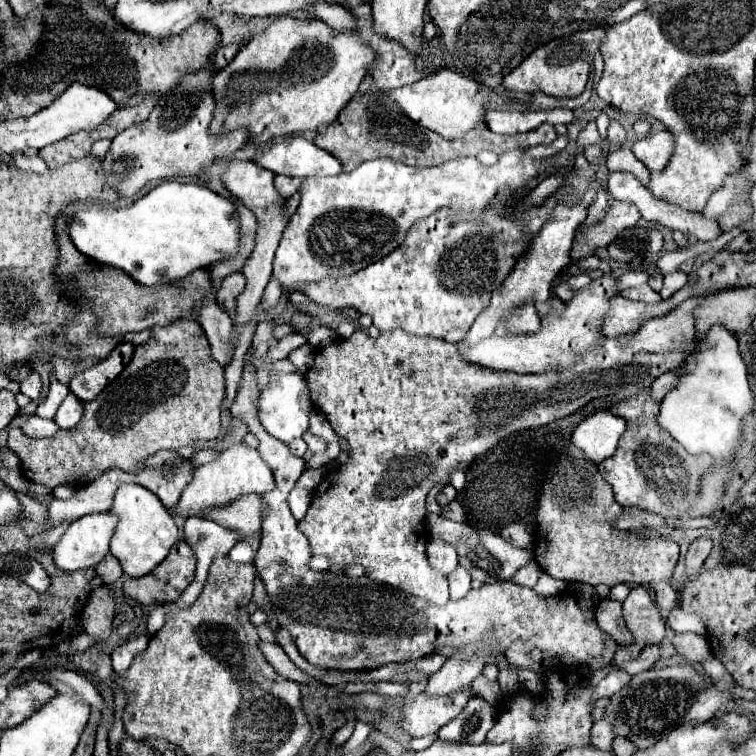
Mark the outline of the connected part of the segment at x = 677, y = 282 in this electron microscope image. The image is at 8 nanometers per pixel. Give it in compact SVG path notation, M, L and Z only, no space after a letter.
M673 271L669 275L665 275L663 279L663 289L661 289L661 299L669 299L675 291L679 291L683 285L687 285L689 277L683 271Z

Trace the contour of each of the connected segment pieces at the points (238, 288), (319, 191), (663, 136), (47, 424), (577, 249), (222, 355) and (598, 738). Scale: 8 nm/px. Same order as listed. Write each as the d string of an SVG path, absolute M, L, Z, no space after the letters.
M233 273L233 275L225 277L219 291L217 291L217 295L215 295L217 303L223 305L225 309L233 311L235 309L235 299L243 291L243 287L245 287L245 277L241 273Z
M517 147L517 149L505 151L503 155L499 155L499 161L497 161L495 165L491 165L491 167L487 167L487 165L479 163L475 157L451 159L451 161L447 161L447 163L439 165L439 167L427 167L427 169L409 167L409 165L403 165L403 163L399 163L399 161L379 157L379 159L373 159L373 161L365 161L365 163L361 163L361 165L359 165L357 169L353 169L351 173L341 173L341 175L335 175L335 177L309 177L309 179L305 179L305 181L303 181L303 185L301 185L301 189L299 189L301 205L299 205L297 213L291 217L289 225L285 227L283 237L281 237L281 243L279 243L279 247L277 247L275 261L273 261L273 277L275 277L275 279L279 279L283 287L295 287L295 285L301 285L301 283L313 283L313 281L319 281L319 279L325 279L325 277L335 277L335 273L339 273L339 275L351 275L351 273L355 273L355 271L365 269L369 263L379 261L379 257L385 257L387 253L395 251L395 249L403 243L403 239L405 239L407 231L413 227L413 223L417 223L419 219L429 217L433 211L439 211L441 207L449 207L449 209L453 209L453 211L457 211L457 213L467 213L467 215L479 213L479 211L483 211L483 209L487 209L487 207L493 207L493 203L497 203L497 201L499 201L499 203L505 203L509 197L513 197L513 193L517 193L517 191L521 191L521 189L531 187L531 185L533 185L539 177L543 177L543 175L549 175L549 173L553 173L553 171L557 171L557 169L567 167L567 161L569 161L569 153L567 153L567 151L557 153L557 155L553 155L553 157L547 157L547 159L535 159L535 157L529 157L529 155L525 155L525 151L527 151L525 147Z
M669 131L651 133L633 143L633 153L649 171L661 171L673 153L673 137Z
M29 415L21 423L21 431L25 431L25 435L37 439L37 437L53 437L59 431L59 427L53 419L43 419L39 415Z
M615 201L603 219L597 221L597 225L583 227L575 235L575 243L571 247L571 259L583 259L591 255L597 247L607 247L623 229L635 227L639 221L639 211L637 207L627 207L623 201Z
M209 301L199 309L197 321L203 327L209 343L211 343L213 357L225 367L231 359L229 339L231 339L231 333L233 333L233 321L215 301Z
M595 721L593 729L591 729L591 745L597 749L611 749L613 739L615 739L613 725L605 723L605 721Z

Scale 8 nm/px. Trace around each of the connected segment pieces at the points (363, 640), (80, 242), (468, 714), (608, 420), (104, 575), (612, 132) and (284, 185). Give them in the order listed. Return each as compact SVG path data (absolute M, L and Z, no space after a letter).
M245 355L245 369L239 393L231 405L231 415L243 417L249 425L249 431L257 435L259 439L259 453L265 459L265 463L273 469L277 487L263 495L265 517L261 523L261 545L255 555L255 567L259 571L259 577L267 589L267 595L273 603L273 611L279 619L279 627L285 627L295 641L299 653L313 665L325 667L325 669L341 669L341 671L371 671L381 665L389 663L405 663L413 659L421 659L425 655L431 655L435 647L447 645L447 647L463 647L463 645L483 645L489 641L495 643L495 651L503 653L513 641L523 641L529 649L541 649L547 657L567 657L575 659L579 663L589 663L593 657L603 653L603 635L595 621L587 621L585 613L579 609L577 599L573 593L561 593L549 599L539 597L533 589L515 585L515 583L485 583L481 589L471 589L463 599L449 601L445 607L431 605L423 599L417 599L413 595L407 595L395 587L377 583L369 577L351 577L343 571L313 571L309 569L311 561L311 549L307 543L307 537L297 529L297 521L293 519L287 495L295 487L297 479L303 473L305 461L291 455L287 445L279 439L271 437L257 419L257 399L259 389L255 381L255 371L251 365L251 355Z
M163 181L125 207L83 205L75 211L69 237L87 259L125 271L141 285L179 281L181 277L237 253L239 219L231 199L195 183Z
M471 697L467 707L445 727L439 737L451 743L483 743L495 723L495 709L481 697Z
M607 409L597 411L579 423L573 431L573 445L583 451L583 455L599 465L601 461L613 457L617 441L625 431L625 421L613 417Z
M111 553L105 555L105 559L95 567L95 571L97 571L97 575L103 579L103 583L107 583L107 585L115 583L115 581L123 575L123 569L121 569L119 561L117 561Z
M611 121L611 125L609 125L609 143L613 145L613 147L619 147L621 143L623 143L623 139L625 139L625 129L621 127L621 123L619 121Z
M275 177L275 187L281 195L283 201L287 201L293 193L297 193L299 185L301 185L303 179L291 179L291 177Z

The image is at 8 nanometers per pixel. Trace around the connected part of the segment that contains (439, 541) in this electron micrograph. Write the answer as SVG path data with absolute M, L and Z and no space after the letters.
M431 537L427 543L427 559L433 569L449 575L457 567L457 551L443 537Z

